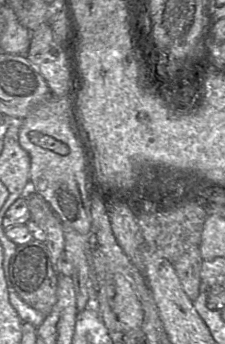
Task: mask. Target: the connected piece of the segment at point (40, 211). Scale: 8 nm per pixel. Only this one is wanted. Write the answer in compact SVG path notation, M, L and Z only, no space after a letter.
M27 191L26 198L30 211L30 220L34 221L46 233L45 244L53 267L65 251L64 227L46 200L34 191Z

